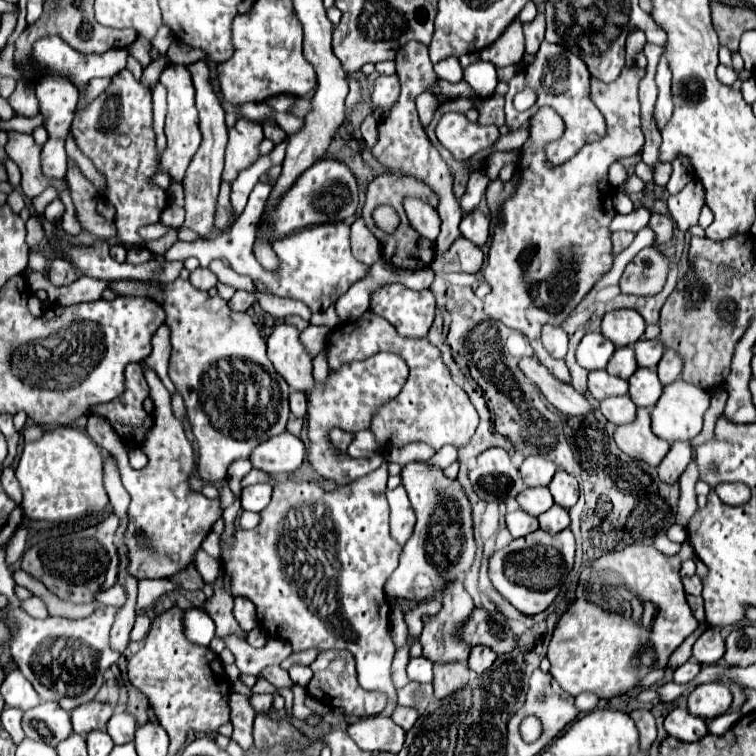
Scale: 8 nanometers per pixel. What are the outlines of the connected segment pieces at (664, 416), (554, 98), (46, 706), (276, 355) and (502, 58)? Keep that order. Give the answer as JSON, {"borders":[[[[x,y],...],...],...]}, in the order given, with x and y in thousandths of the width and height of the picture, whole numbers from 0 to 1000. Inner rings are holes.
{"borders":[[[[896,501],[890,504],[888,509],[882,509],[877,515],[877,522],[874,528],[869,530],[869,536],[864,538],[864,546],[861,546],[861,565],[864,565],[864,573],[885,586],[893,586],[893,583],[911,583],[917,581],[919,575],[927,573],[927,562],[930,562],[930,549],[933,544],[938,541],[938,520],[935,517],[927,517],[925,512],[917,512],[914,507],[906,507],[903,501]]],[[[718,54],[716,65],[708,73],[708,81],[702,86],[697,86],[689,97],[684,97],[673,107],[673,120],[668,126],[668,165],[673,168],[673,173],[681,173],[716,139],[731,142],[747,160],[747,176],[737,184],[737,189],[724,189],[721,205],[734,218],[742,218],[742,216],[753,213],[774,189],[792,187],[800,179],[800,157],[798,157],[795,147],[787,142],[787,136],[779,128],[779,104],[782,104],[782,99],[779,99],[774,83],[763,73],[758,73],[753,65],[747,65],[742,60]],[[694,115],[702,115],[710,123],[710,134],[708,134],[708,139],[702,144],[687,149],[679,142],[679,128]]],[[[54,930],[30,946],[30,967],[44,980],[57,980],[73,988],[78,980],[89,978],[94,967],[91,943],[78,935],[78,930]]],[[[369,427],[361,433],[353,448],[353,472],[385,515],[409,520],[417,512],[411,472],[398,456],[396,438],[388,430]]],[[[681,25],[649,62],[642,62],[634,67],[634,77],[661,90],[688,83],[693,70],[693,45],[689,41],[689,30]]]]}

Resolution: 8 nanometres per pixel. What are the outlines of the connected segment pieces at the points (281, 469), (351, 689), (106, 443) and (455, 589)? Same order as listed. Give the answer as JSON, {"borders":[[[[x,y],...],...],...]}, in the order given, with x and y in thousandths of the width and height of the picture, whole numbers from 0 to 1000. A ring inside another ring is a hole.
{"borders":[[[[380,570],[340,589],[329,602],[335,620],[351,623],[356,628],[388,626],[390,620],[398,618],[401,607],[403,607],[401,583]]],[[[430,861],[430,864],[422,864],[419,872],[409,880],[411,888],[414,888],[414,898],[409,901],[406,906],[406,917],[414,919],[417,925],[422,925],[425,930],[433,930],[433,935],[440,935],[440,938],[454,938],[456,946],[462,948],[491,948],[491,946],[501,946],[509,933],[512,933],[512,922],[501,914],[483,914],[475,903],[472,903],[472,888],[470,888],[470,872],[462,861]],[[440,869],[456,869],[459,872],[459,882],[456,882],[456,890],[454,893],[443,893],[438,885],[435,885],[435,877]]],[[[194,488],[192,501],[205,533],[205,562],[197,567],[187,589],[189,599],[197,604],[192,620],[179,623],[171,618],[168,597],[139,553],[118,549],[114,571],[131,591],[155,602],[163,642],[173,655],[171,697],[165,705],[165,718],[171,724],[171,758],[181,766],[218,766],[255,742],[258,729],[266,724],[266,716],[279,702],[282,692],[295,681],[295,673],[290,660],[274,660],[269,652],[250,644],[247,634],[258,620],[258,599],[242,573],[242,560],[229,549],[226,522],[208,496]]],[[[599,769],[591,771],[583,779],[583,792],[586,792],[586,806],[578,811],[578,816],[573,816],[570,821],[562,819],[562,832],[557,840],[557,853],[560,853],[560,869],[567,872],[573,880],[589,880],[589,877],[604,877],[604,874],[618,874],[620,869],[620,853],[610,851],[604,845],[604,832],[607,827],[620,816],[620,811],[626,808],[626,792],[623,787],[612,779],[610,769]]]]}

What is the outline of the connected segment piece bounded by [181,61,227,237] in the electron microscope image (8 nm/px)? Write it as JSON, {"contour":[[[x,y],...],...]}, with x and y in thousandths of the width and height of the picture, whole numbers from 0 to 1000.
{"contour":[[[258,81],[250,86],[250,97],[255,99],[255,110],[261,118],[261,147],[263,147],[263,168],[266,168],[266,194],[255,205],[250,224],[242,237],[245,250],[245,292],[239,300],[255,303],[266,313],[282,311],[282,284],[284,284],[284,269],[290,258],[290,242],[292,242],[292,226],[295,226],[295,202],[300,192],[300,168],[298,168],[298,147],[279,115],[276,107],[276,91],[271,81]]]}

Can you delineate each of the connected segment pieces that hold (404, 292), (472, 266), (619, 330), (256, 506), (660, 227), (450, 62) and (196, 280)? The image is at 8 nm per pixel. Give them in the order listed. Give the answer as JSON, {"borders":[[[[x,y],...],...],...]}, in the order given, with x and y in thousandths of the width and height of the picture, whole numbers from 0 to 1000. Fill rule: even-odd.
{"borders":[[[[512,374],[493,385],[488,409],[509,419],[528,443],[557,448],[573,430],[575,393],[567,382],[546,385],[530,374]]],[[[615,313],[602,316],[599,324],[570,348],[575,364],[602,361],[602,358],[634,361],[636,353],[639,353],[639,332],[631,324],[620,321]]],[[[816,409],[806,411],[798,419],[795,440],[813,454],[813,459],[827,459],[832,454],[840,454],[851,446],[853,425],[840,409]]],[[[345,639],[345,642],[329,642],[319,649],[319,671],[324,676],[348,676],[356,668],[358,660],[358,642],[356,639]]],[[[864,282],[864,284],[861,284],[858,298],[861,298],[861,303],[864,303],[864,306],[866,306],[866,311],[869,311],[866,324],[885,319],[885,311],[890,311],[890,292],[888,292],[882,284]]],[[[591,75],[575,86],[575,97],[581,104],[591,104],[597,110],[607,110],[612,104],[612,91],[607,86],[604,75]]],[[[261,353],[261,356],[253,361],[250,372],[255,374],[255,380],[269,382],[269,385],[276,385],[279,380],[284,380],[284,377],[287,377],[287,372],[290,372],[290,369],[287,369],[287,364],[284,364],[284,361],[279,361],[276,356]]]]}

